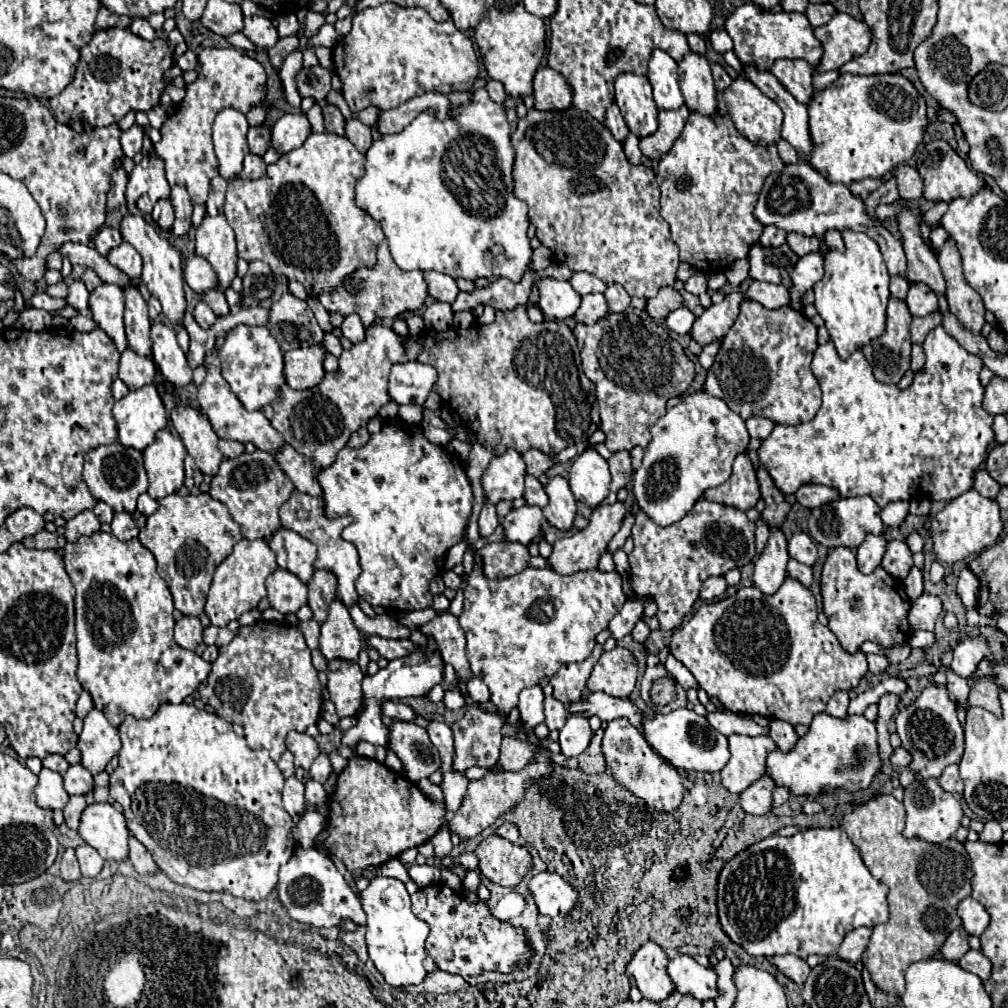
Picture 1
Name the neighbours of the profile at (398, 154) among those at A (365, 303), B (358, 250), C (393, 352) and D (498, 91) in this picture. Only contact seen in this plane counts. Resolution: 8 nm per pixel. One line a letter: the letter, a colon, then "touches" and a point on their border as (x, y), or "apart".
A: touches (395, 261)
B: touches (363, 208)
C: apart
D: touches (491, 98)

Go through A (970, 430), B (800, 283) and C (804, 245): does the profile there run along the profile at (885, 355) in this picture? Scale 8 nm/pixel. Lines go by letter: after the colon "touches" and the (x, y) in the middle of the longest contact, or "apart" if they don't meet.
A: touches (872, 371)
B: apart
C: apart

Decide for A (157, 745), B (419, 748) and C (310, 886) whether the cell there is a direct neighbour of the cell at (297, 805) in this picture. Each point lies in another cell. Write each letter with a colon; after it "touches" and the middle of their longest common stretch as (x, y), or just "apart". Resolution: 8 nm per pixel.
A: touches (282, 799)
B: apart
C: apart

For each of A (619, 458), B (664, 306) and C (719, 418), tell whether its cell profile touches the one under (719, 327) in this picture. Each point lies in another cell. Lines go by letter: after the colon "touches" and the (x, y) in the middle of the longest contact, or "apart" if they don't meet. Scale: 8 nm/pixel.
A: apart
B: apart
C: apart

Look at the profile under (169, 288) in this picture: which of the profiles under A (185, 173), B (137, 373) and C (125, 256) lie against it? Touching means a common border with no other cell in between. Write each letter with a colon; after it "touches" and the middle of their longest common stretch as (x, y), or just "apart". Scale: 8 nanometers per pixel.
A: apart
B: apart
C: touches (139, 256)

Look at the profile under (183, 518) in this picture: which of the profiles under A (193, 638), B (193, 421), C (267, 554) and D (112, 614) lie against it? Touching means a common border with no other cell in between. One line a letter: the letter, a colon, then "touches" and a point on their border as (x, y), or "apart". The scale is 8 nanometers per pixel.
A: touches (191, 615)
B: apart
C: touches (215, 568)
D: touches (157, 570)

